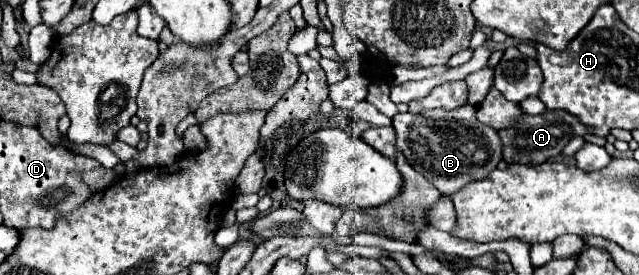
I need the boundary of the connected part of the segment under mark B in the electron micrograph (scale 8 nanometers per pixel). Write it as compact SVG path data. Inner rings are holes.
M471 103L455 111L433 109L419 115L397 113L393 117L393 129L397 131L397 149L407 157L409 165L427 177L445 197L471 181L487 177L503 159L503 145L497 131L489 125L479 125L477 105Z

